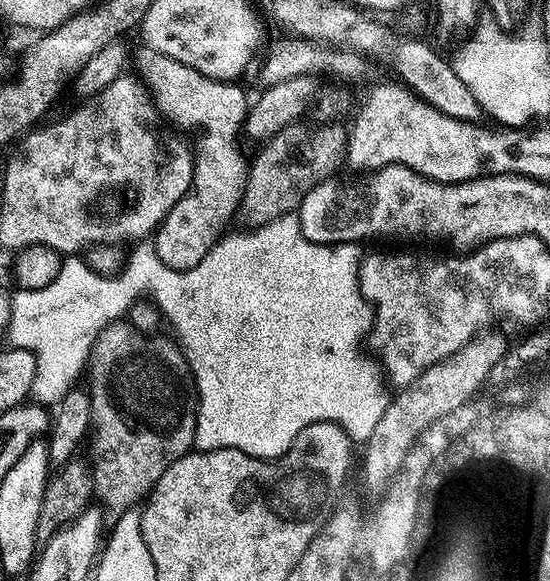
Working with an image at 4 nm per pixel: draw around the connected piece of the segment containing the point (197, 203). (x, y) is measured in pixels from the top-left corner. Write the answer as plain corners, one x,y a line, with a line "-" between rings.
143,50
137,72
166,119
168,116
172,120
172,125
180,124
183,128
200,128
203,131
199,152
197,148
195,156
195,177
191,191
181,198
181,202
177,202
177,206
173,206
173,210
169,210
153,233
157,258
161,258
161,262
173,270
188,272
197,266
197,262
201,262
201,258
205,258
205,254
209,254
213,245
219,243
228,231
227,223
234,221
239,211
249,171
248,157
243,157
239,150
249,97
238,88
238,83
209,78
163,52

